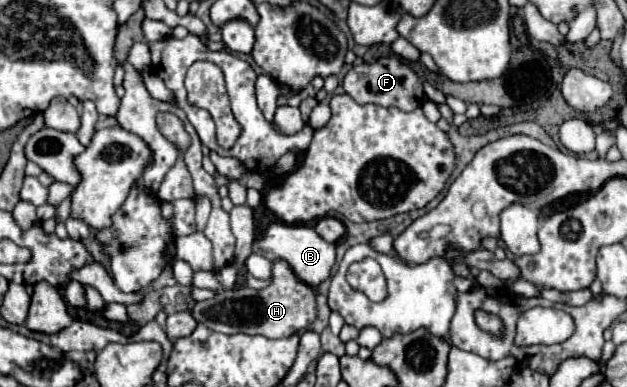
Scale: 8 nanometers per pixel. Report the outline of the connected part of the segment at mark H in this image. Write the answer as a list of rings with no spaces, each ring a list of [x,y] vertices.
[[[276,260],[272,266],[272,282],[262,290],[242,288],[242,290],[226,290],[216,294],[210,300],[196,302],[190,310],[192,318],[210,330],[224,332],[224,334],[260,334],[266,338],[284,338],[290,334],[298,334],[306,330],[318,314],[316,308],[316,294],[314,290],[304,284],[292,268],[284,260]]]

